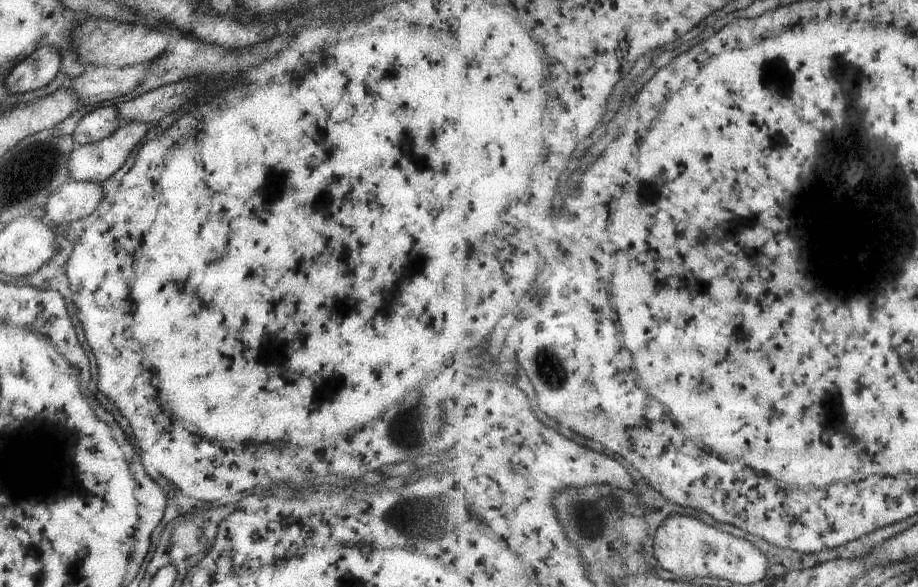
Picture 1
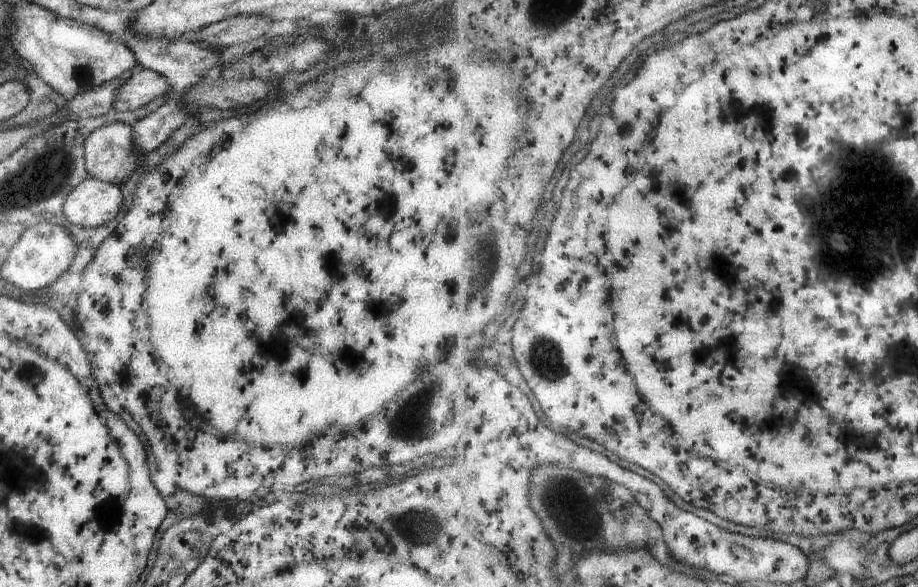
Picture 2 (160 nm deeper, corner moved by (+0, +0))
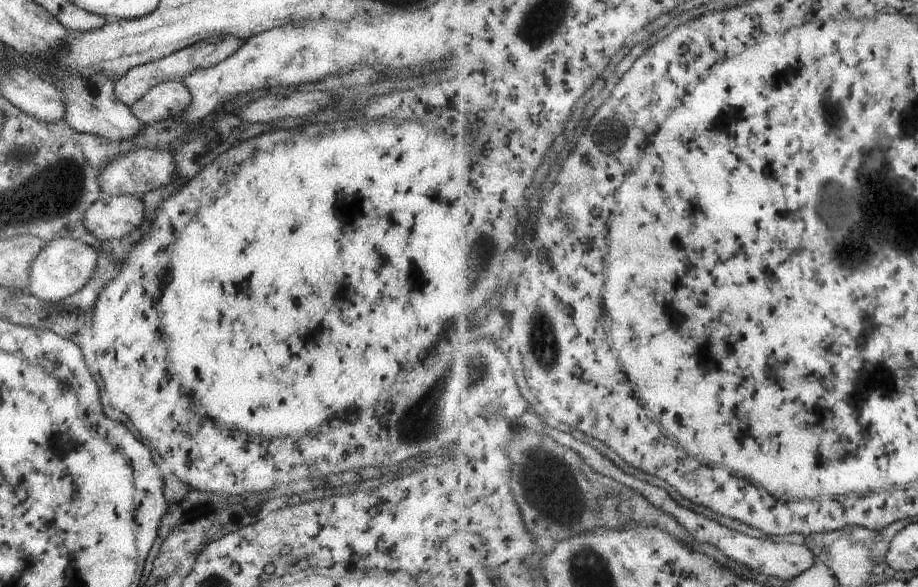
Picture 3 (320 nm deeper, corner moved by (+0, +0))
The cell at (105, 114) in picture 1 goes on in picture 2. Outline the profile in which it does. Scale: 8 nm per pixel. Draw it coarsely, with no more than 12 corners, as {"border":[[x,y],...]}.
{"border":[[109,123],[83,145],[87,178],[119,186],[139,166],[131,125]]}

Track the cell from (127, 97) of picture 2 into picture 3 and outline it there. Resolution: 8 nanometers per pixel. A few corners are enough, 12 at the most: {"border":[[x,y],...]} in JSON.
{"border":[[183,83],[152,86],[130,111],[145,125],[175,120],[190,103]]}

